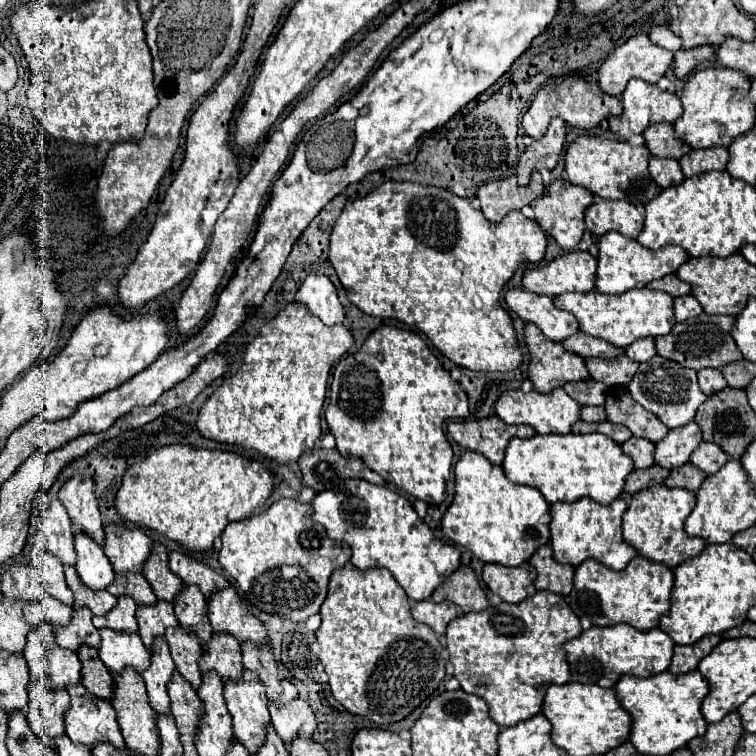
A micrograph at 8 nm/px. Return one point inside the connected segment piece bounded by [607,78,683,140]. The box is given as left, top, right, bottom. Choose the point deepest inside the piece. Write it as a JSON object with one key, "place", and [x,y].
{"place":[645,104]}

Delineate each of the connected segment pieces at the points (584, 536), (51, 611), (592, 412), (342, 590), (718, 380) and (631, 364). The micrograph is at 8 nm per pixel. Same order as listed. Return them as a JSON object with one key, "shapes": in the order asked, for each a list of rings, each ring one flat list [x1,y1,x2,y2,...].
{"shapes":[[[581,498,579,502,557,502,551,506,551,548,557,562,579,566,581,562,595,558,597,562,613,568,623,570,631,558,637,556,637,552,625,544,621,536,621,516,627,508,627,502,623,498,617,498,615,502,603,506,599,502,591,502,591,498]],[[49,594,43,598,45,602,45,612,47,612,47,622,51,626,67,626,67,622,71,622,71,616,73,616,73,608,61,604,59,600,51,598,51,596,57,596,57,594]],[[581,406,581,420,583,422,603,422,605,420,603,406]],[[349,564,331,574,329,594,319,610,323,620,317,630,317,642,321,646,319,660,329,676,333,698,351,714,365,716,379,726,389,726,391,722,403,720,413,708,427,700,445,678,443,646,427,624,419,624,411,618,409,606,411,600,387,568,357,570]],[[699,370,697,372,697,378,699,378,699,388,703,390,703,394,713,394,717,390,723,390,727,386,725,378,721,376,719,370]],[[621,354,619,358,587,358,585,366,589,370,589,376,597,382,603,382,607,386,627,386,637,372,637,362,627,358,627,354]]]}

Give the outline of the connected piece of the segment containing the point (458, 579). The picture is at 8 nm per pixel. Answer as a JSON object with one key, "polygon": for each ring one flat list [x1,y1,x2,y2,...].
{"polygon":[[459,566,439,588,435,588,431,600,449,600,463,612,481,612,487,608,485,590,481,588,475,572,469,566]]}

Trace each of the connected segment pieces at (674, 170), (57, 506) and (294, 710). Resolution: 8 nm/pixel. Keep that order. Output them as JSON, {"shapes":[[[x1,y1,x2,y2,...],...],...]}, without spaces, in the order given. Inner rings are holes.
{"shapes":[[[651,158,649,172,651,172,651,178,655,180,655,184,659,184,661,188,675,186,685,180,679,162,671,160,671,158]],[[53,498,49,508,41,512,39,534,51,554,55,554,65,566,75,566,77,554,73,546,73,526,59,498]],[[295,700,293,704,287,704,281,708,269,702,269,712,273,718,273,728,287,748,291,748,291,742,297,736,313,738,317,720,315,720,315,714,307,702]]]}

